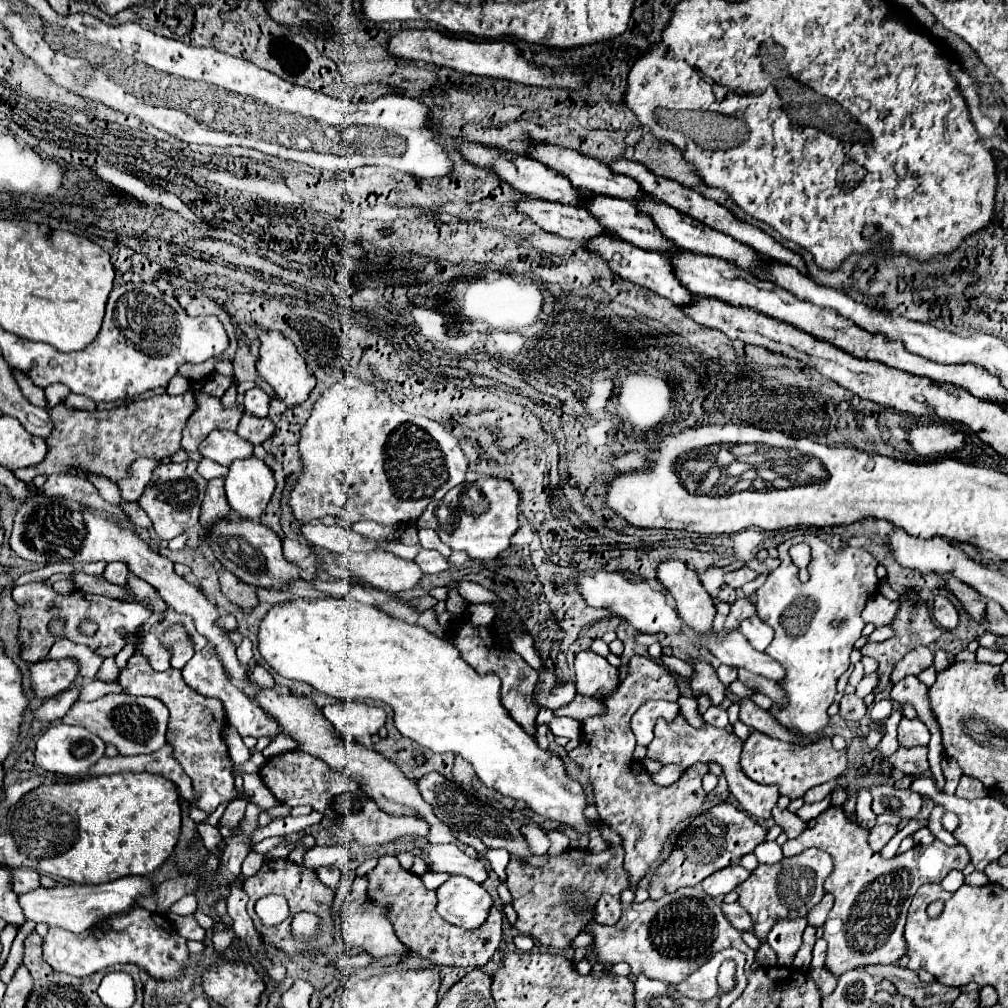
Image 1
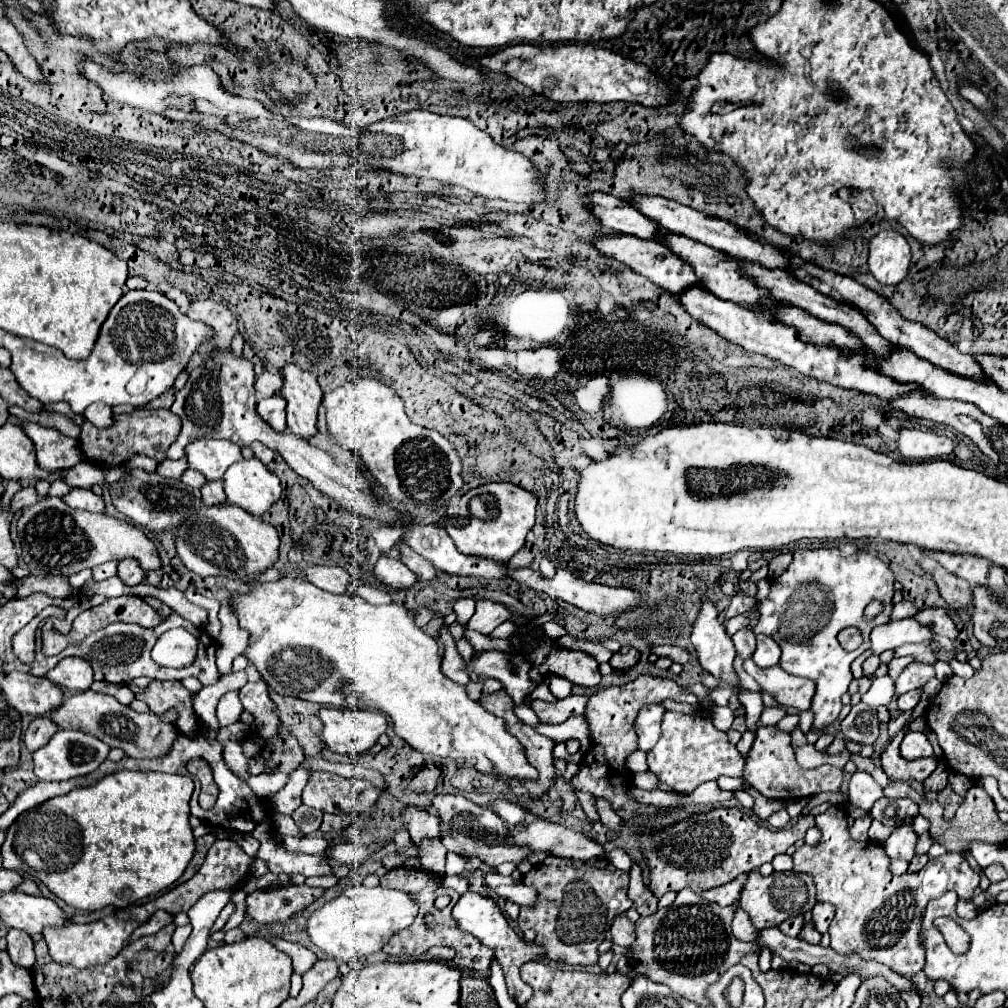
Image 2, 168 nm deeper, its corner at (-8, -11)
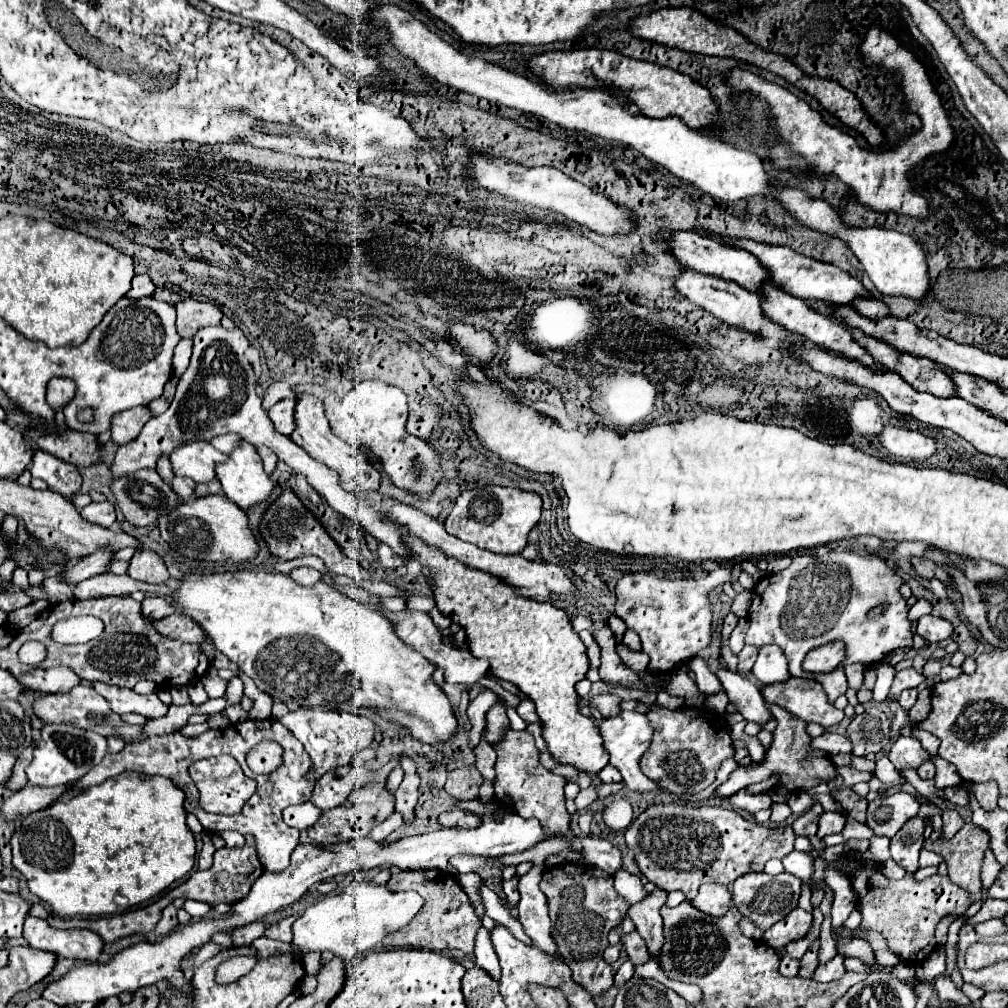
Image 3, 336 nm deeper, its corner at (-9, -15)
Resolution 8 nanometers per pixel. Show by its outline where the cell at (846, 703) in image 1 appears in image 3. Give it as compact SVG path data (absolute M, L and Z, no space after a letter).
M868 708L854 716L846 736L852 742L854 756L866 756L870 752L880 752L890 740L890 720L878 708Z

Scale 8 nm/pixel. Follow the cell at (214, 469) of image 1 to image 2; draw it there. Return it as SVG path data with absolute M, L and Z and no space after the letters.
M185 470L181 476L181 482L191 486L191 488L201 488L205 484L205 478L201 478L201 472L193 472L193 470Z

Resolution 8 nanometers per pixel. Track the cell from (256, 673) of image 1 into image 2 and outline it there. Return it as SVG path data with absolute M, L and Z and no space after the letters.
M247 682L243 688L239 688L241 702L245 710L249 710L255 716L255 727L253 731L261 734L264 738L273 738L279 728L277 718L277 706L269 698L269 690L265 682Z

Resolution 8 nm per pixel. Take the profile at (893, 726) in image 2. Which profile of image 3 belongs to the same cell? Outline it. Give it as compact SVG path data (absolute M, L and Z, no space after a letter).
M922 690L922 692L918 694L916 704L908 710L908 718L910 718L910 722L918 724L918 722L926 720L928 714L930 714L930 690Z

